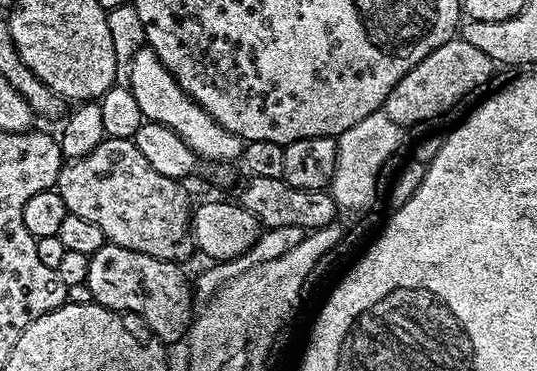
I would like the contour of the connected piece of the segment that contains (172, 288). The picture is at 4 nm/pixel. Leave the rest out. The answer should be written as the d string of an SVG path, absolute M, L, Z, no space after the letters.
M106 242L95 254L89 255L85 283L93 301L107 306L109 310L143 318L150 329L147 331L153 337L163 344L171 344L170 342L178 342L181 338L183 341L189 335L196 317L196 294L192 289L191 279L190 282L186 279L186 274L180 267L178 262L160 260L156 256Z

